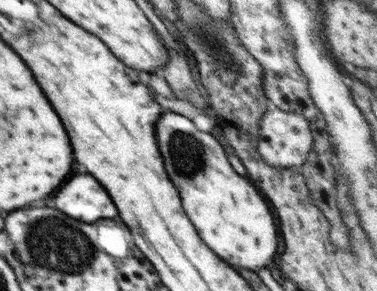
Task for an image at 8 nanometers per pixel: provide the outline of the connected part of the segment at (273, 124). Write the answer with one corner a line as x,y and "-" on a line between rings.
281,109
264,112
260,120
258,151
262,159
275,167
301,166
308,159
313,149
314,138
309,121
301,114

